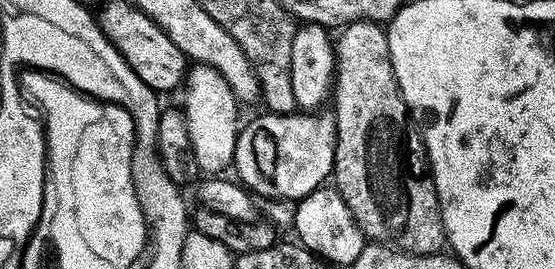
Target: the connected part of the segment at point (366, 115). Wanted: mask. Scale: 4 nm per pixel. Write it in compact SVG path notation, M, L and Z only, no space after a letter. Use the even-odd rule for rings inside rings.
M353 21L345 24L342 32L344 45L335 46L336 154L332 164L335 192L340 194L346 207L350 207L350 215L354 215L369 242L380 242L406 253L439 253L446 245L440 200L431 176L415 177L408 170L408 157L404 154L404 128L408 125L408 117L410 121L410 110L396 82L387 32L374 21Z

